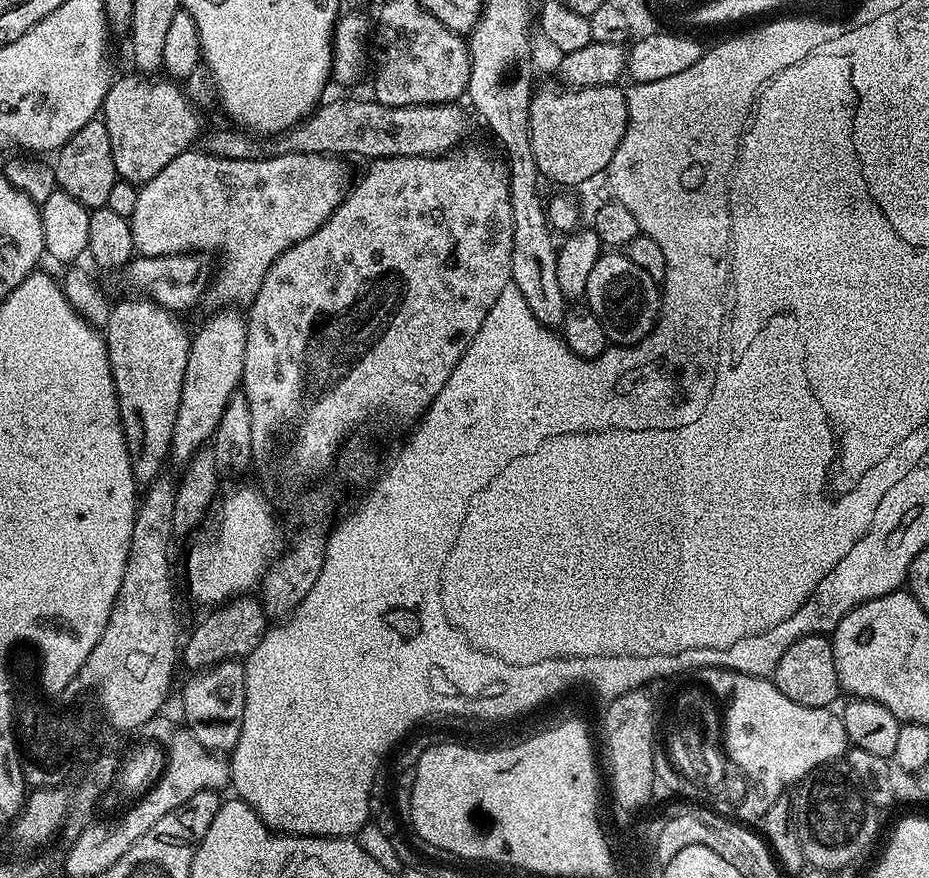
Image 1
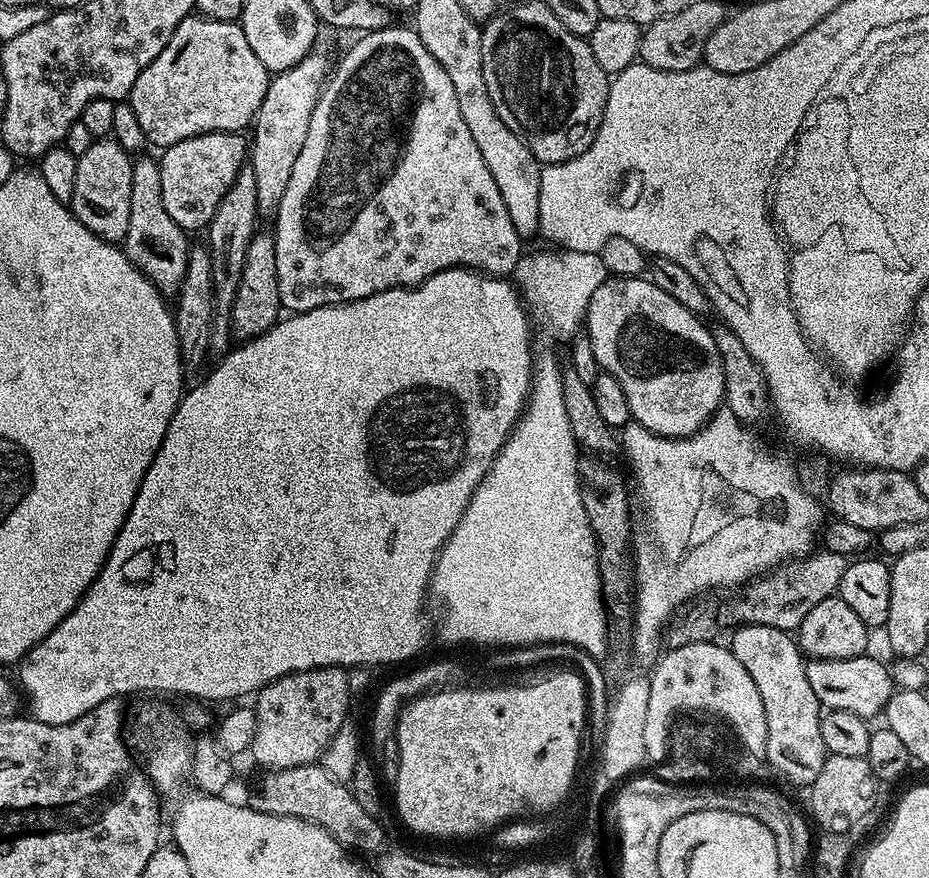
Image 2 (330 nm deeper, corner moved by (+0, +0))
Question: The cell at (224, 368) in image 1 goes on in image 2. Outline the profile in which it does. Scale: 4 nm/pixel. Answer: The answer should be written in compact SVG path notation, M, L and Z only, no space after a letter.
M321 46L312 47L300 62L294 66L290 66L284 72L277 72L268 81L268 89L266 90L266 98L262 98L262 106L256 112L254 121L254 129L256 133L253 134L252 140L250 136L250 166L254 170L254 180L258 185L258 213L261 217L271 217L278 210L278 206L282 202L282 194L286 194L286 182L290 182L290 174L294 171L294 161L297 160L298 154L302 151L302 142L306 142L306 130L310 130L310 114L314 114L314 106L320 101L320 94L324 90L326 81L330 76L330 64L328 68L328 52Z

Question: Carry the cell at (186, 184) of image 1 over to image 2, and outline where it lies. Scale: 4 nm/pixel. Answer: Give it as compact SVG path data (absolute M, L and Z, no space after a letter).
M204 132L194 138L186 138L163 149L158 163L162 174L162 206L166 206L170 218L185 230L207 229L214 218L226 190L246 164L246 140L235 132Z

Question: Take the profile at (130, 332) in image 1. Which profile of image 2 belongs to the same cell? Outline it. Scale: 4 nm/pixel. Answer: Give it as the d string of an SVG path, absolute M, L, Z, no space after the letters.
M137 159L133 163L130 178L130 230L122 247L132 265L144 273L159 292L179 293L188 265L188 236L189 233L180 228L174 218L170 218L166 206L162 206L162 174L159 163L155 159Z

